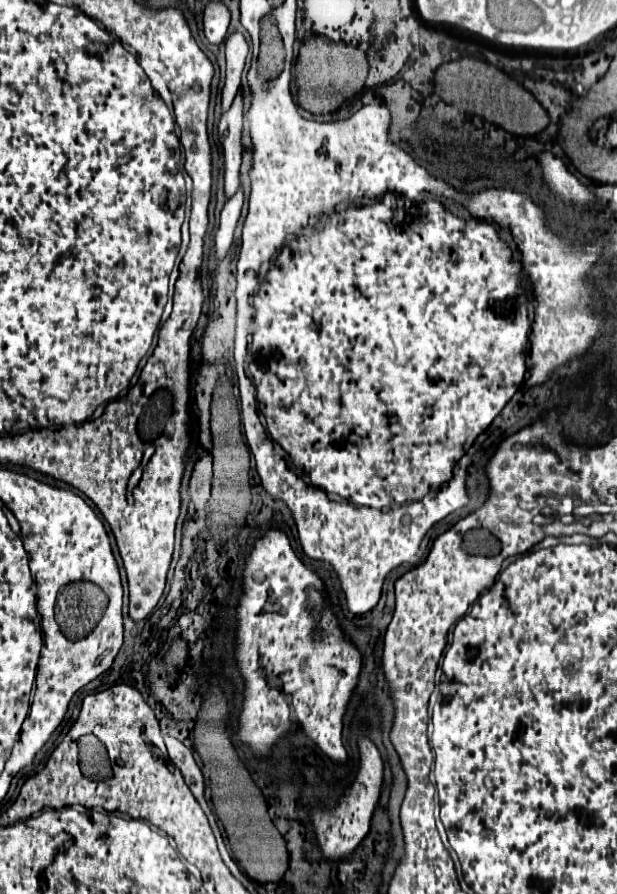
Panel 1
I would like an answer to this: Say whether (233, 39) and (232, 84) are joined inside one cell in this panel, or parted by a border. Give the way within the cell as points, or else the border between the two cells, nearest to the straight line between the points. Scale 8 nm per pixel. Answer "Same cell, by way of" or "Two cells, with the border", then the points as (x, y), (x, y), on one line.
Same cell, by way of (237, 73)

